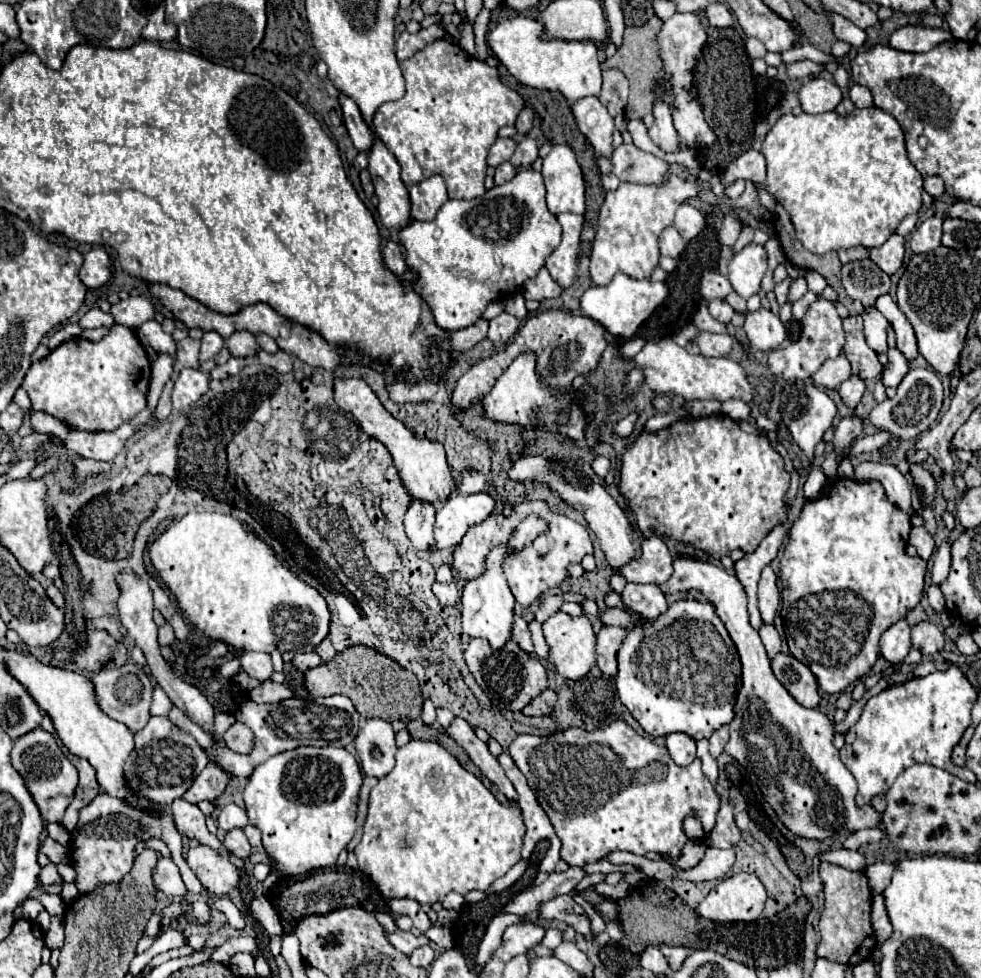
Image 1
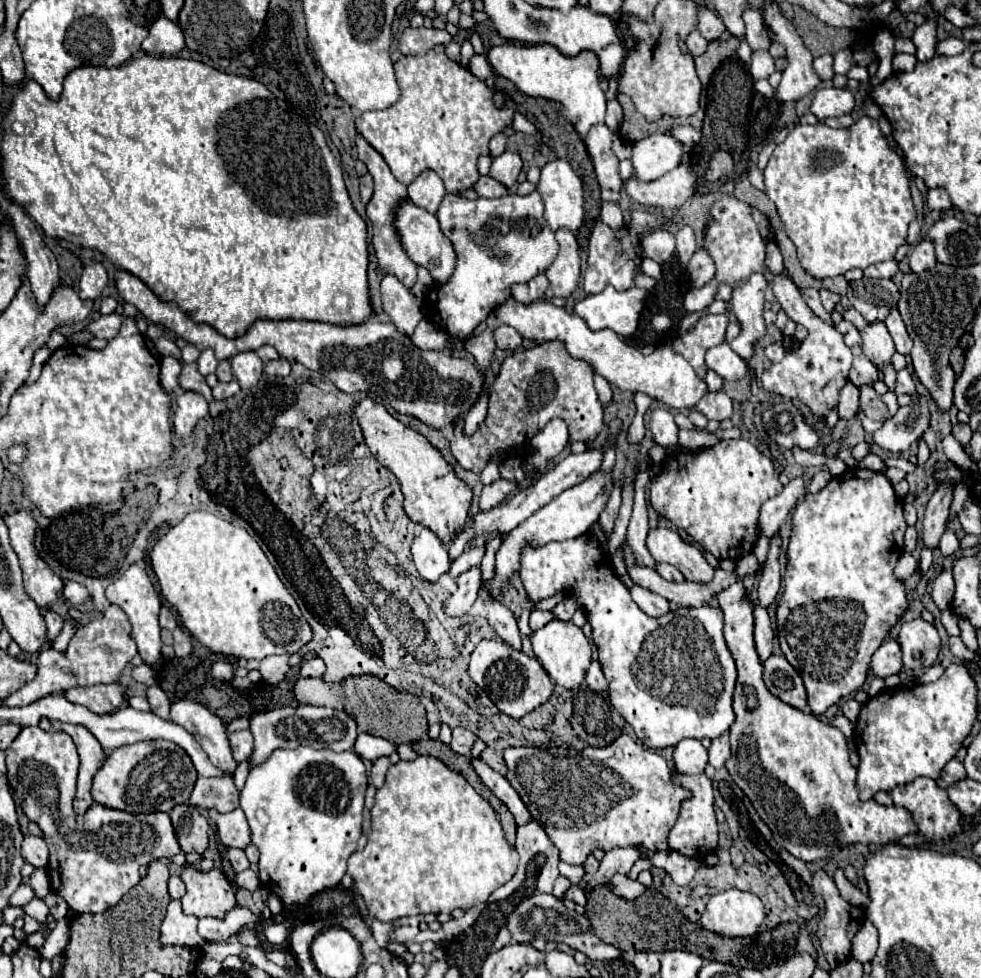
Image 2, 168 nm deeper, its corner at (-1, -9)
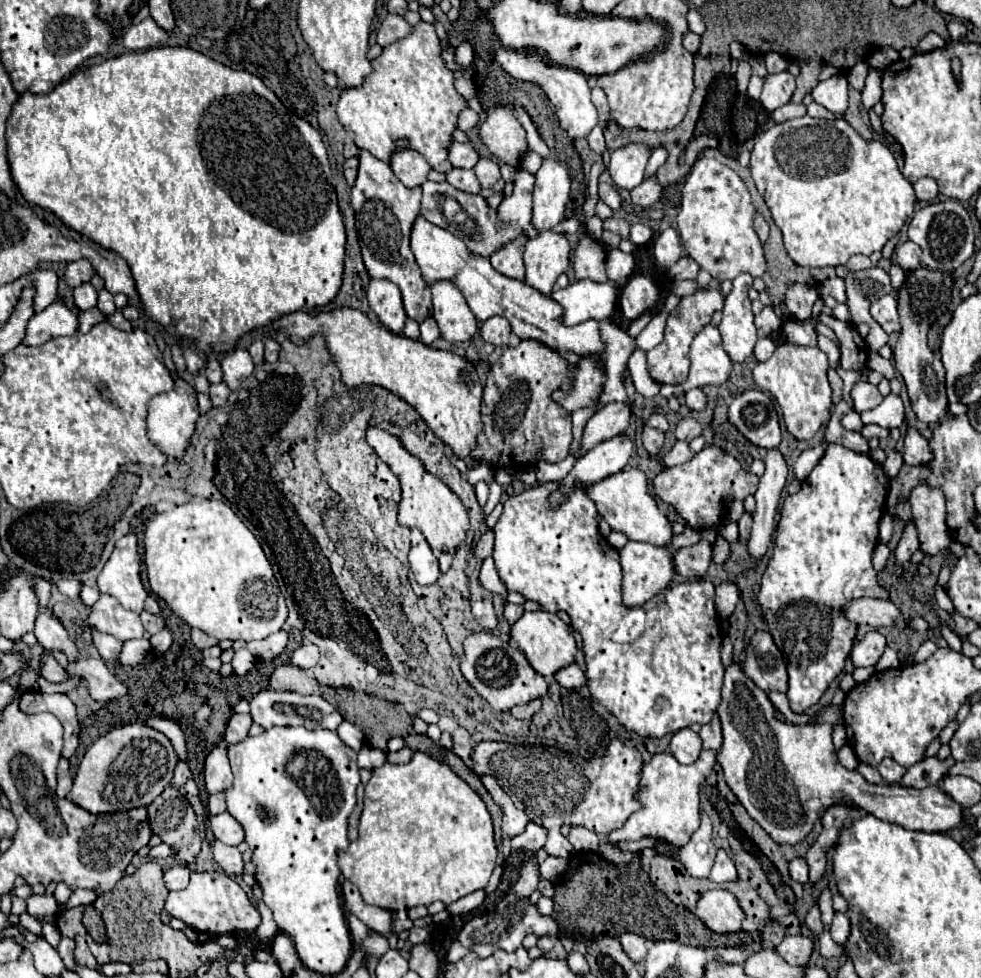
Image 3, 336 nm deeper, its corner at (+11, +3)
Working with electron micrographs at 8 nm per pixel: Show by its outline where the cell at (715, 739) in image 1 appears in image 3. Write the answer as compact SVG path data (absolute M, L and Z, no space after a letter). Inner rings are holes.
M718 715L702 725L700 729L700 739L702 739L702 749L710 749L710 751L718 751L722 747L722 729L720 729L720 719Z

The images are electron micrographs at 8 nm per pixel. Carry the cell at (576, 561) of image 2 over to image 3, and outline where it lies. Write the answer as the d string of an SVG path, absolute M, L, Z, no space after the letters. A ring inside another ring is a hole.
M546 483L546 485L538 485L538 487L530 487L518 495L512 495L506 503L504 503L504 511L494 527L494 535L496 535L496 545L494 545L494 561L496 561L496 569L500 579L506 583L508 591L518 591L522 593L526 599L538 601L542 605L542 609L546 611L566 611L572 619L572 627L582 635L582 643L584 643L584 655L586 655L586 675L588 675L588 687L592 697L602 703L628 731L634 731L642 737L664 737L668 733L676 733L684 727L690 727L692 723L710 723L716 707L720 705L722 697L720 697L720 687L722 687L722 677L724 677L724 665L720 659L720 647L722 647L722 629L718 623L718 613L714 607L714 585L710 581L688 581L688 583L678 583L668 587L666 591L658 593L656 597L652 597L650 601L646 601L642 607L626 607L622 603L622 591L620 591L620 581L622 581L622 569L620 569L620 561L618 561L618 551L614 547L610 547L610 543L600 535L598 531L598 511L594 501L590 501L586 497L586 493L582 489L574 489L574 493L570 495L568 503L562 505L560 509L550 509L548 507L548 495L556 489L554 483Z

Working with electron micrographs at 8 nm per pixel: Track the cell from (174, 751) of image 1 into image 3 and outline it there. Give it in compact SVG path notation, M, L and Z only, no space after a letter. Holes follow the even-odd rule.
M142 723L114 727L84 753L68 797L90 813L114 813L150 805L170 785L176 763L178 755L160 731Z

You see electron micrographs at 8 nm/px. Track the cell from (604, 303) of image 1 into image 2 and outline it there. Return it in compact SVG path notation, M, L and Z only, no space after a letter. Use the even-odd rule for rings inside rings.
M606 287L602 293L578 301L574 305L574 313L586 321L590 331L608 327L618 335L628 337L638 327L646 295L648 293L638 287L630 287L628 291L622 293Z

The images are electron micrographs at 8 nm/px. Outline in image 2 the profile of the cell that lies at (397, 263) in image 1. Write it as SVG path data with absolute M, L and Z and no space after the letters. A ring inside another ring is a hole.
M386 275L380 285L382 309L392 319L402 335L412 335L418 321L424 317L422 303L396 277Z

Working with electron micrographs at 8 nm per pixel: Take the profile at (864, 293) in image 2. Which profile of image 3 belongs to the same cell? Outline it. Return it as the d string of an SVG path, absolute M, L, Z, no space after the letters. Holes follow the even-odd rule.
M882 267L848 273L844 283L848 295L846 305L850 309L850 321L854 325L870 323L870 303L882 295L892 293L890 275Z

